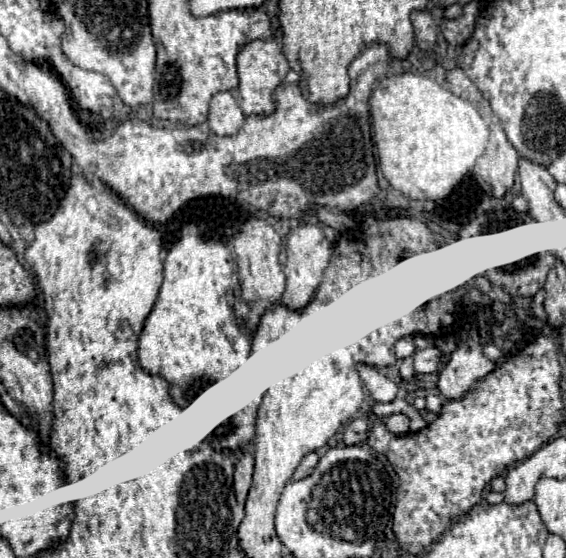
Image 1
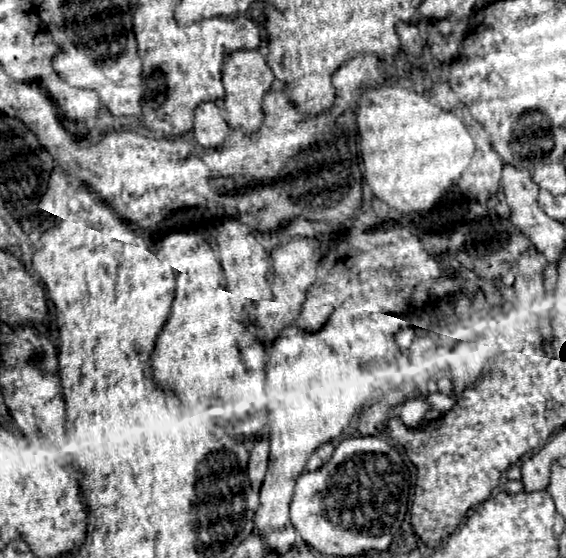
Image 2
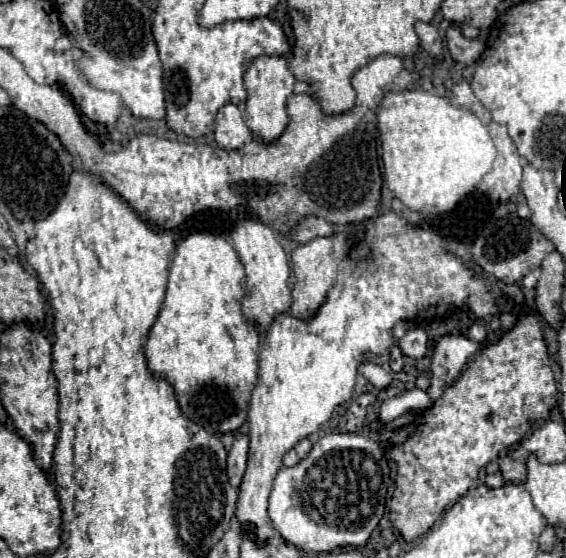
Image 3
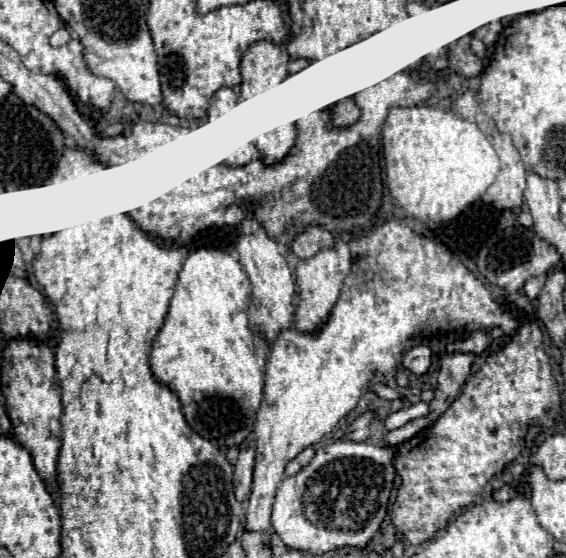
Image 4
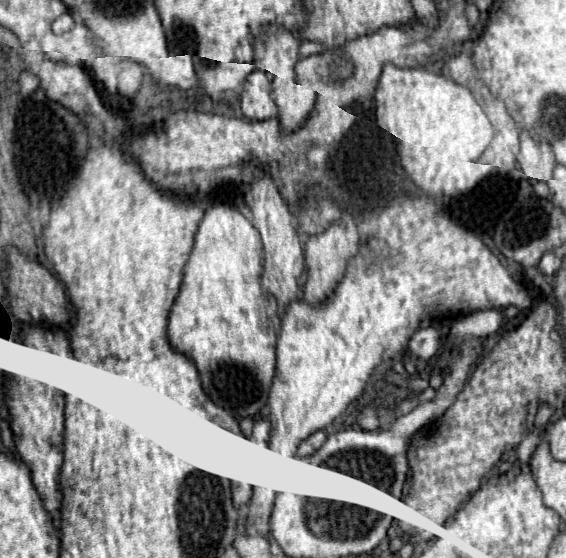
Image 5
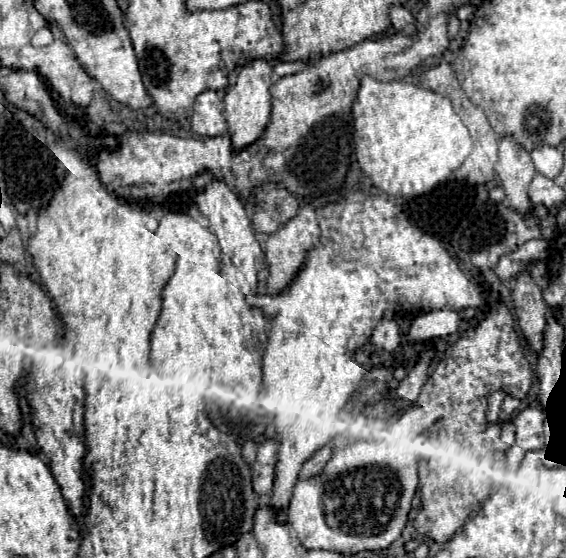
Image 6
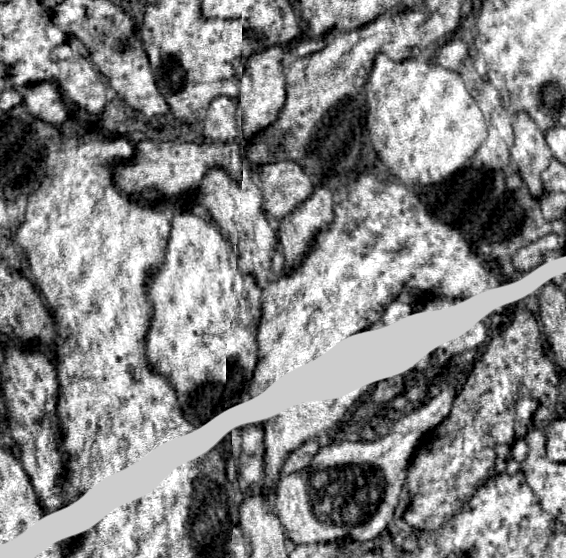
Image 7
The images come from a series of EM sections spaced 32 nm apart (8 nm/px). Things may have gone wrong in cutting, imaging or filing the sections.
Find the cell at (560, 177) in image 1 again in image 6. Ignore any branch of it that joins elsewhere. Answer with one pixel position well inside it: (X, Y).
(549, 160)

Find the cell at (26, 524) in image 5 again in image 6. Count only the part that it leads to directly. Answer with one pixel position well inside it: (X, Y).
(20, 511)

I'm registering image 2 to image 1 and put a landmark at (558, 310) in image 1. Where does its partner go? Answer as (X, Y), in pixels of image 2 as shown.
(528, 292)

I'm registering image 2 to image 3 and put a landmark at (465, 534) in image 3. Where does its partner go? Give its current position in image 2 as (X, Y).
(487, 537)

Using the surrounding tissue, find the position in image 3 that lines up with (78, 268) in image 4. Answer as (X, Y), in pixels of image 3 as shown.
(72, 251)

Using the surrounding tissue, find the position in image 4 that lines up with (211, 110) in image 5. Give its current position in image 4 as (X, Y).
(178, 124)

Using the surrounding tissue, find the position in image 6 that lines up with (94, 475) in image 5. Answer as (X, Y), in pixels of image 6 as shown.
(114, 464)

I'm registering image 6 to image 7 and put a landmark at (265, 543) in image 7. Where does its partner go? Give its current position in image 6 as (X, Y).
(277, 548)

